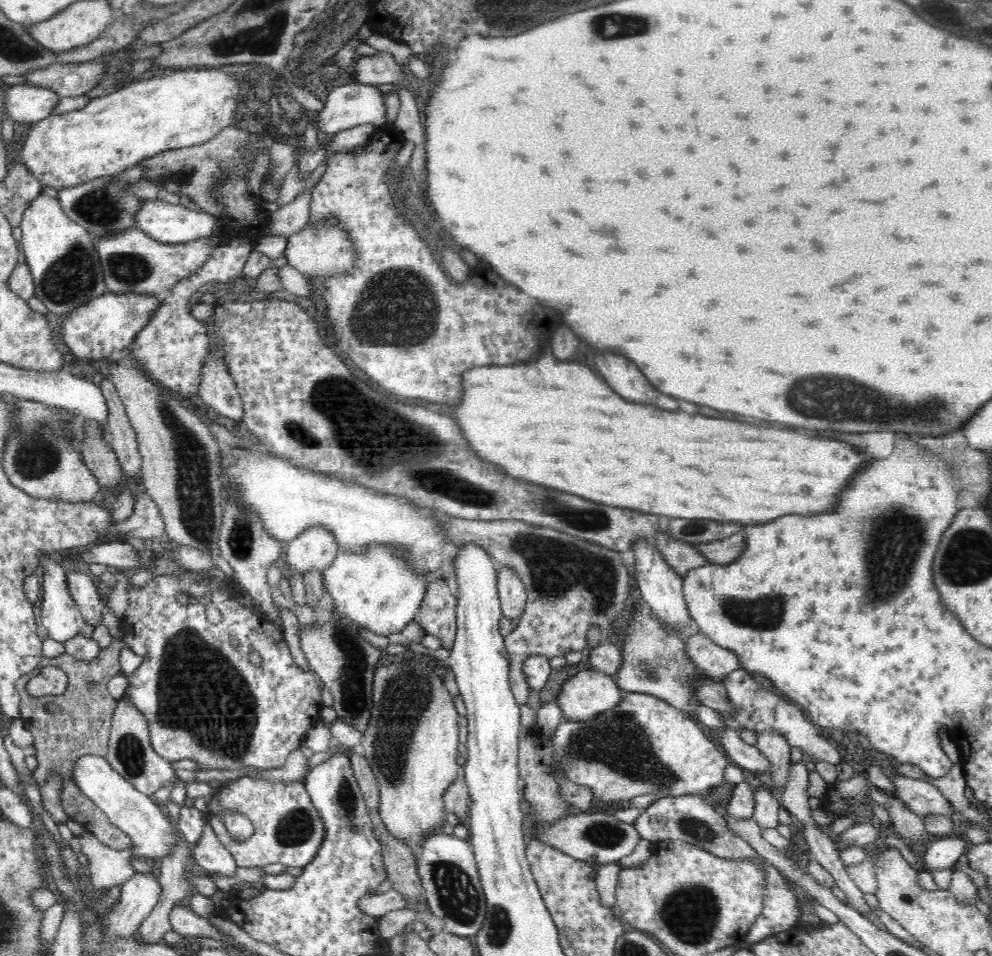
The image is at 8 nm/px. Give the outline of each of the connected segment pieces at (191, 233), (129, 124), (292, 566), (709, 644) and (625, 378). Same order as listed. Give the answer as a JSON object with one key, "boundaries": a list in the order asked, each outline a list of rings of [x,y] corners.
{"boundaries":[[[[162,199],[145,200],[136,212],[136,228],[152,239],[165,243],[182,243],[208,236],[215,218],[208,212],[196,212]]],[[[218,67],[189,68],[132,82],[108,96],[90,100],[78,111],[36,121],[22,144],[18,162],[22,162],[42,186],[56,191],[79,186],[92,178],[107,177],[108,174],[126,174],[126,170],[138,164],[138,160],[156,156],[165,150],[204,144],[232,126],[234,118],[239,117],[235,108],[240,101],[240,86],[242,84],[234,74],[220,71]]],[[[322,525],[309,526],[287,544],[287,574],[302,576],[309,570],[322,571],[332,564],[338,553],[338,541],[330,529]]],[[[697,633],[685,640],[692,667],[704,671],[712,680],[720,680],[732,670],[740,669],[738,655],[716,644],[708,635]]],[[[596,352],[594,366],[612,388],[626,400],[640,400],[642,404],[652,404],[664,410],[678,410],[678,402],[672,396],[662,396],[638,370],[634,362],[616,352]]]]}

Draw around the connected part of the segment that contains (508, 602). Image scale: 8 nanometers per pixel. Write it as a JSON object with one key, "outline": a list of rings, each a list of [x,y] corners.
{"outline":[[[500,566],[497,574],[497,588],[503,616],[519,618],[526,606],[526,589],[518,573],[510,567]]]}

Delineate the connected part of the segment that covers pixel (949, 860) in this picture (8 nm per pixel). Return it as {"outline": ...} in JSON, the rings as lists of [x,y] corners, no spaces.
{"outline":[[[956,832],[934,841],[921,859],[930,869],[952,868],[958,864],[960,856],[966,854],[967,851],[968,844],[964,841],[964,836]]]}

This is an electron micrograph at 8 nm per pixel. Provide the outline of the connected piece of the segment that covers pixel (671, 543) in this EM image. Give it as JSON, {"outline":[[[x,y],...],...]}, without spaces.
{"outline":[[[659,516],[659,531],[655,534],[654,544],[659,548],[664,559],[672,566],[681,578],[690,569],[706,566],[711,562],[690,543],[681,543],[670,537],[669,533],[664,533],[664,528],[669,524],[669,516]]]}

